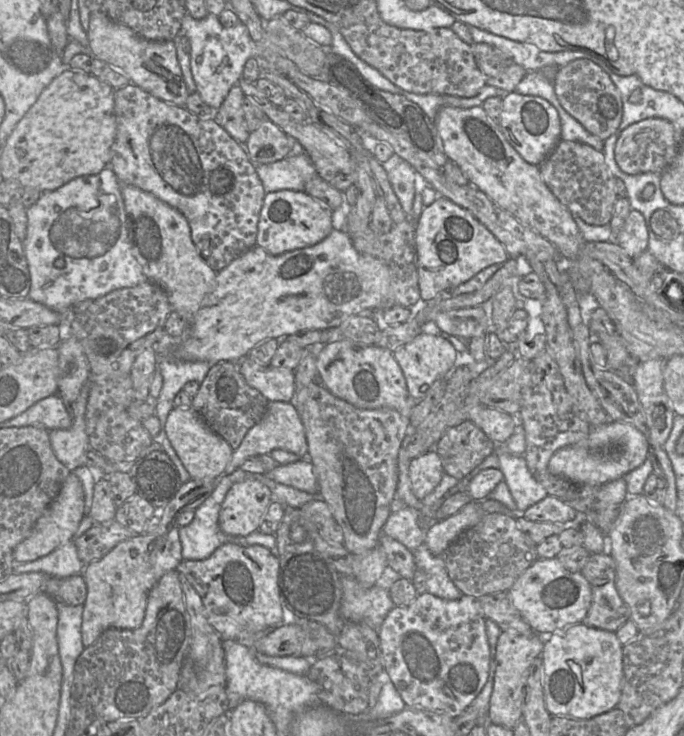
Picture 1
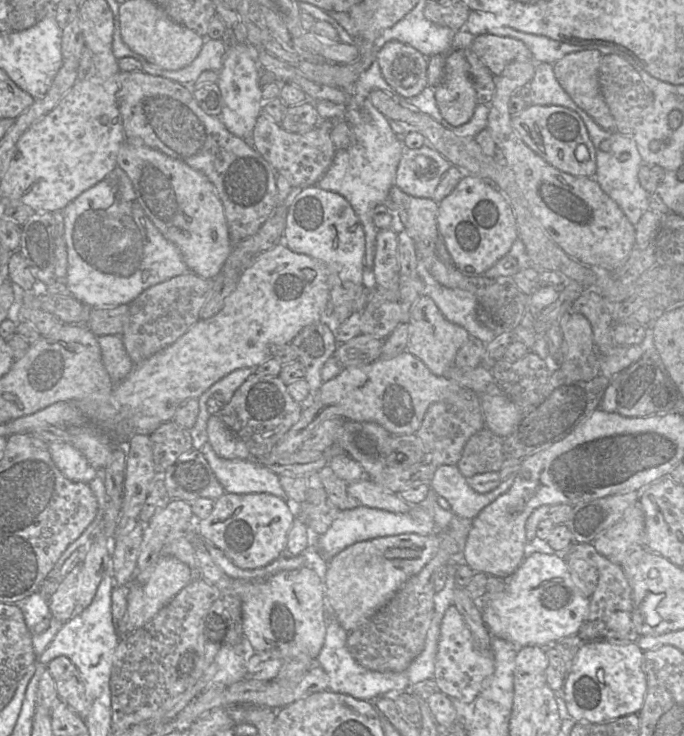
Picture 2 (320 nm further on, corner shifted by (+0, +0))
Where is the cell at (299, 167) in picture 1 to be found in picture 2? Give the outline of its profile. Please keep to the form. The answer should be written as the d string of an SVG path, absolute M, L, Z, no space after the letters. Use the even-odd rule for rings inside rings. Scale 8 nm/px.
M363 101L361 114L357 109L346 109L343 120L352 127L355 142L346 149L337 150L331 166L318 181L317 186L342 195L352 206L365 233L365 265L372 269L375 257L375 241L379 229L374 225L372 210L384 204L390 189L395 185L396 171L405 149L401 136L395 134L388 119L378 111L371 101Z

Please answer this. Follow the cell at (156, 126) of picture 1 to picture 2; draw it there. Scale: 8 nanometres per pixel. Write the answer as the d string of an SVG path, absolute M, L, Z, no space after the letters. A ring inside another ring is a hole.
M119 71L117 76L117 105L122 118L125 138L157 149L203 173L215 186L223 204L231 242L250 237L267 220L276 207L276 171L244 139L232 134L218 116L208 115L201 109L189 87L144 71Z

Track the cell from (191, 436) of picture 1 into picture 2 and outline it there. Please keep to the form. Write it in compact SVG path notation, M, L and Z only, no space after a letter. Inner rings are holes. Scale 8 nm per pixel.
M210 415L207 421L207 435L207 442L222 458L247 460L251 455L245 443L231 433L218 415Z

